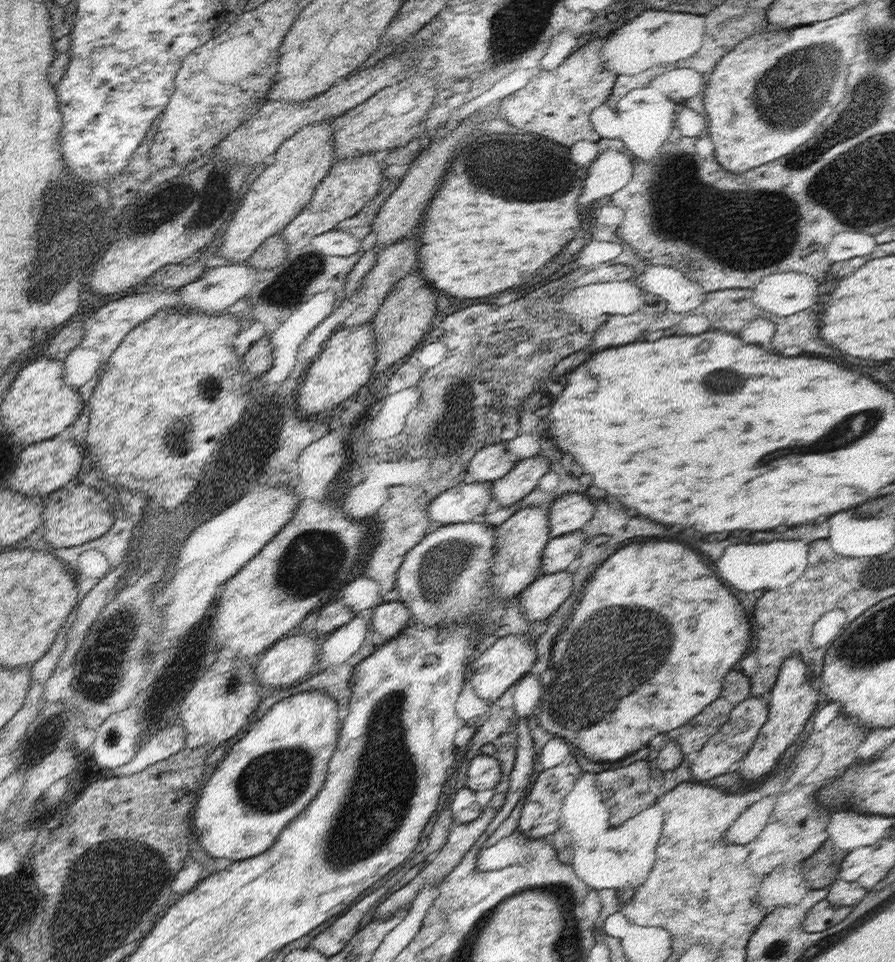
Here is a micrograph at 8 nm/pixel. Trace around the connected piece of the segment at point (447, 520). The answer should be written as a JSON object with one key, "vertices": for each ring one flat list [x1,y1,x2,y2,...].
{"vertices":[[492,481,458,484,435,496,427,508,431,520,430,530,432,528,436,530,445,524,465,523,480,519,485,512,493,507,492,485]]}

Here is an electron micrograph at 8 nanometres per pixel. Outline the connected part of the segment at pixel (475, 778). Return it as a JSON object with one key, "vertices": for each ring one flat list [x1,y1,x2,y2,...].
{"vertices":[[478,755,470,761,467,787,475,793,495,788,501,781,501,764,496,756]]}

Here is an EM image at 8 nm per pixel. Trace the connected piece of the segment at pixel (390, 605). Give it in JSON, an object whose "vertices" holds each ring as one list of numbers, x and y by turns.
{"vertices":[[386,601,372,609,370,623,373,629,382,634,387,641,396,638,404,628,412,624,412,616,402,601]]}

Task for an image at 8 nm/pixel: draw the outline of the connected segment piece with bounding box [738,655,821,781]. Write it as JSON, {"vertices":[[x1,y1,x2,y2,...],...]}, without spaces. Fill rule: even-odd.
{"vertices":[[790,655,781,664,781,669,770,694,768,720,758,731,753,747,748,751,742,765,738,768,746,780,755,781,774,769,780,756,795,742,817,705,821,704,818,684,810,684,806,681,808,668,805,659,800,655]]}

